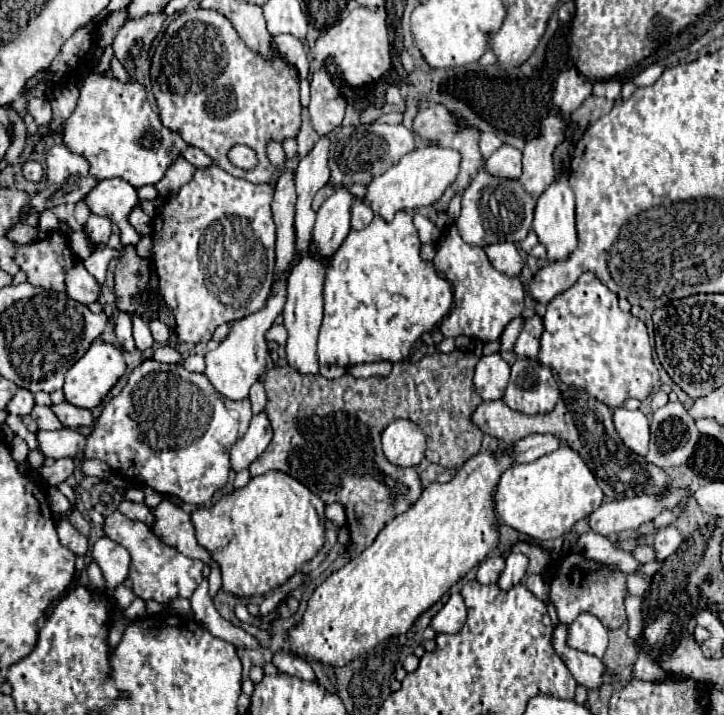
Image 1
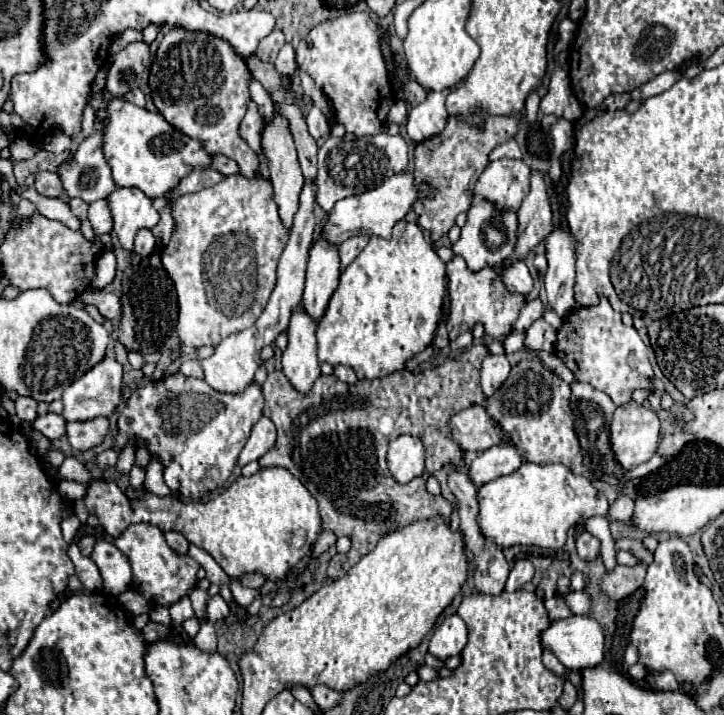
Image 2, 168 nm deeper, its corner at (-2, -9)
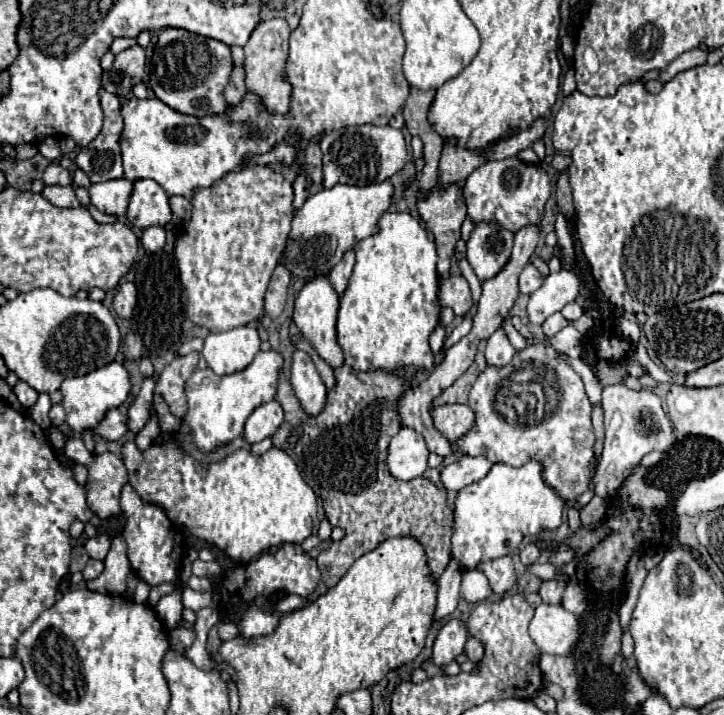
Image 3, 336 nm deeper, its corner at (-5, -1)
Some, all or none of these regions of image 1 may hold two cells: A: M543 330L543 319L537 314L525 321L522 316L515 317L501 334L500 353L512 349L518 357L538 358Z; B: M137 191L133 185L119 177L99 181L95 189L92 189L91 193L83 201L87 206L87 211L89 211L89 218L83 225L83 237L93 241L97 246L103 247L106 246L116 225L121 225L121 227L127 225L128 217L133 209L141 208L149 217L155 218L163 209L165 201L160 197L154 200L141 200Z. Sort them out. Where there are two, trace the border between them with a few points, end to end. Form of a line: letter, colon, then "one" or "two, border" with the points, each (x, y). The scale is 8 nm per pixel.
A: two, border (524, 321), (518, 335), (512, 348)
B: two, border (89, 212), (92, 211), (106, 216), (111, 221), (113, 227)

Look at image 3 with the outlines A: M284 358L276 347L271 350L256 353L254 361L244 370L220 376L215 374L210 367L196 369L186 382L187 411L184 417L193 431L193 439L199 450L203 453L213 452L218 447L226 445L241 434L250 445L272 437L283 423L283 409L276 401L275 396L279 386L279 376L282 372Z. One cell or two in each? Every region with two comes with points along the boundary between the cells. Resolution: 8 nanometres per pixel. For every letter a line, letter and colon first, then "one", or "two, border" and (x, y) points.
A: two, border (274, 399), (262, 403), (245, 420), (243, 433)

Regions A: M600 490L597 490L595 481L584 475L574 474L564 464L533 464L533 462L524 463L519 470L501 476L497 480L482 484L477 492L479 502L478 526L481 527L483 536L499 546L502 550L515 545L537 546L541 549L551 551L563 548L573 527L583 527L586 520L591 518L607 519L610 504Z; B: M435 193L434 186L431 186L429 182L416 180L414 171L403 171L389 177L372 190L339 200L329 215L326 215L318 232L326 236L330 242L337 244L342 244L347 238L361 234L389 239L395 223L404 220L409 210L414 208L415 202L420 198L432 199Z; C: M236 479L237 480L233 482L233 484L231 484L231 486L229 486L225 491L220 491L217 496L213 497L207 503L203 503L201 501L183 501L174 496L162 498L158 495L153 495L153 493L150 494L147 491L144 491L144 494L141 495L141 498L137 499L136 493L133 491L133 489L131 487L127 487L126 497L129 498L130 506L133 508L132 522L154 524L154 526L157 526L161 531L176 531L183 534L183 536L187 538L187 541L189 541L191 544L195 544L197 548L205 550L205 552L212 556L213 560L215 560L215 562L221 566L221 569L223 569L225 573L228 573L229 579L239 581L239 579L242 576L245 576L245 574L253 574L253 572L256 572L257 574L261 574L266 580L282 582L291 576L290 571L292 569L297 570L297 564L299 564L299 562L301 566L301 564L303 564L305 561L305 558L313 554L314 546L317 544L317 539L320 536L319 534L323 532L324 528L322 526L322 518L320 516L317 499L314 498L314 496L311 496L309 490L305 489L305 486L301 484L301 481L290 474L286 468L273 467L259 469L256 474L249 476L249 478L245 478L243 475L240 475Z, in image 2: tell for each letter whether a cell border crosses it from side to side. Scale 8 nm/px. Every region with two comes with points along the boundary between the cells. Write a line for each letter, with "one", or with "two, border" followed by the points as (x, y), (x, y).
A: one
B: one
C: one

